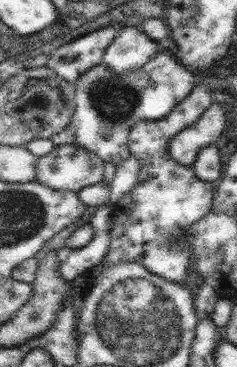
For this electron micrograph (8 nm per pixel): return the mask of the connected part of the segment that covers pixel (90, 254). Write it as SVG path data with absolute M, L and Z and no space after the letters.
M100 205L90 218L89 225L93 228L91 242L81 248L64 247L57 251L60 273L65 280L72 283L76 277L86 273L91 267L102 263L110 246L113 207Z

